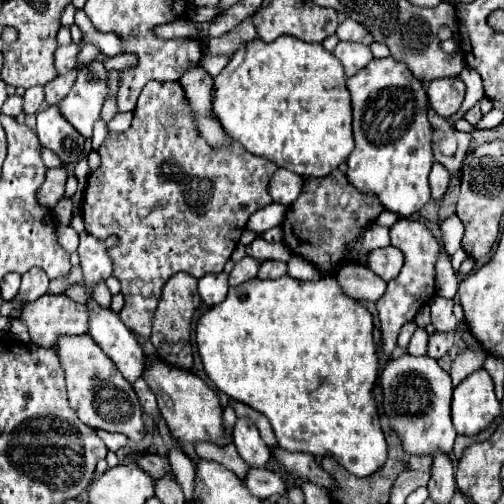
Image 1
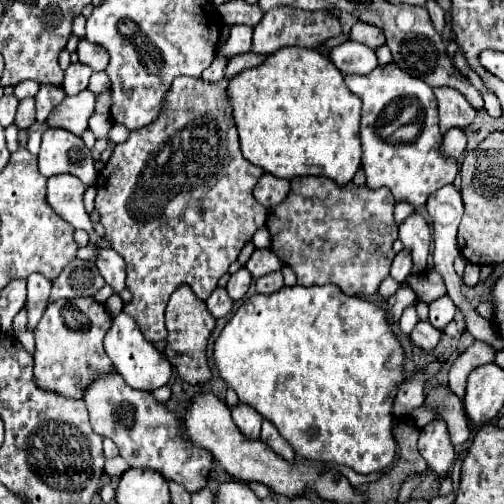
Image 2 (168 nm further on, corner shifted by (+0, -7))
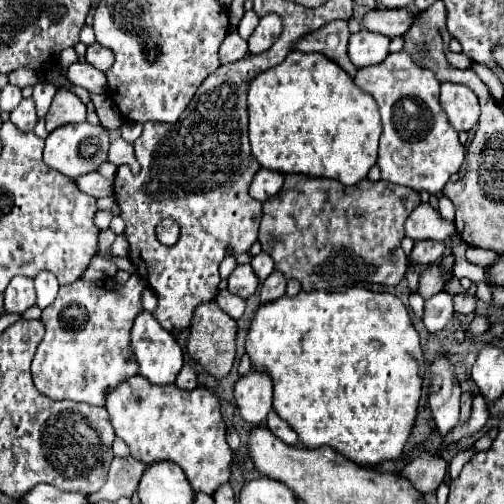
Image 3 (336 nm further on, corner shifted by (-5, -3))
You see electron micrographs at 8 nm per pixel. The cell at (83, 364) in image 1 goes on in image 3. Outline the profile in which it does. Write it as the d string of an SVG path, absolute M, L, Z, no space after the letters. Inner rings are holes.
M135 375L109 393L107 413L115 435L129 445L135 459L147 465L173 461L183 467L195 491L209 495L229 481L233 451L225 441L225 423L219 399L211 391L203 387L183 391L175 383L153 385L145 377Z

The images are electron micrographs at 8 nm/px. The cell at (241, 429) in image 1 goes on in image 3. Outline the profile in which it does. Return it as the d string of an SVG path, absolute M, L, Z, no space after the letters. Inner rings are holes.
M251 367L249 373L239 377L235 383L235 401L245 421L263 423L271 407L273 385L265 371L257 371Z

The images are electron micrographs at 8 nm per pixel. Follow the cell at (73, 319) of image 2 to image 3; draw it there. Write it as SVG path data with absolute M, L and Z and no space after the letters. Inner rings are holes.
M137 273L123 285L115 279L79 279L61 285L57 299L43 309L41 321L47 333L31 363L33 383L39 393L49 399L69 399L105 407L109 391L139 373L129 335L135 317L143 311L143 291L145 281Z

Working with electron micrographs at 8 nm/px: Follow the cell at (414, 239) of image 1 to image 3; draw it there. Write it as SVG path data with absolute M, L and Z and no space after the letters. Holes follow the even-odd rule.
M419 203L405 221L407 237L419 239L449 239L455 233L455 225L449 219L443 219L437 209L429 203Z

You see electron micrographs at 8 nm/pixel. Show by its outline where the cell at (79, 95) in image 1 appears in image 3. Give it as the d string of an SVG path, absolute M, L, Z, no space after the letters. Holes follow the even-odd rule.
M59 89L57 95L53 97L51 109L45 115L45 127L47 133L51 133L53 129L61 127L61 125L69 125L69 123L83 123L85 121L85 103L73 95L67 89Z

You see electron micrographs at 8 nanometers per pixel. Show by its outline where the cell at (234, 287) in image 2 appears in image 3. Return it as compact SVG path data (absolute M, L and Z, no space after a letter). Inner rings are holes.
M247 263L247 265L237 265L235 271L231 273L231 277L227 279L227 283L229 283L227 289L231 293L247 299L247 297L251 297L255 293L255 289L259 285L259 279L253 275L251 265Z

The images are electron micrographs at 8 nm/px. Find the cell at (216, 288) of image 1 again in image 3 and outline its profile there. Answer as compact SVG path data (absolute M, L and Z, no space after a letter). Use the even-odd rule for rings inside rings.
M227 289L225 291L219 291L217 297L215 297L215 301L233 319L239 319L243 315L243 311L245 311L245 299L229 293Z

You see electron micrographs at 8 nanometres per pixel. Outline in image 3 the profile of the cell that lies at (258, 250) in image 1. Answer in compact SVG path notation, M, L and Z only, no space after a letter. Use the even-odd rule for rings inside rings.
M259 253L257 257L251 259L251 267L253 267L255 275L259 277L259 281L263 281L263 279L267 279L267 277L271 275L271 271L273 271L273 259L271 259L269 255L265 255L265 253Z

